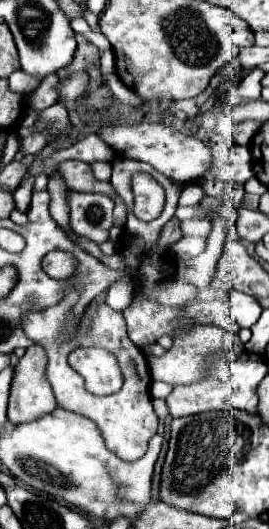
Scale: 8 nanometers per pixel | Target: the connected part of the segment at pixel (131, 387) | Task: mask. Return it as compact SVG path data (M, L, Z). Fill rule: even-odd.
M71 290L61 300L61 304L49 308L49 310L43 310L43 312L31 310L25 316L25 332L37 334L37 344L41 344L47 352L49 360L45 366L45 376L55 392L57 404L65 410L71 410L71 412L91 418L103 432L103 438L105 438L109 450L113 450L119 458L129 460L129 462L137 460L145 454L147 442L157 432L157 414L153 412L153 404L151 404L151 396L149 396L151 374L149 374L147 358L141 350L137 350L137 346L133 346L133 342L129 342L129 336L125 330L125 320L121 318L121 312L111 310L107 304L99 304L99 312L93 316L93 324L91 324L89 332L85 332L83 336L79 336L79 332L73 332L69 336L69 342L57 342L57 332L61 332L65 328L65 322L71 316L71 308L75 306L75 302L77 302L77 292ZM79 346L97 346L97 348L105 348L111 354L115 354L115 358L119 360L123 378L125 378L125 384L119 392L115 392L111 396L95 396L85 388L83 376L67 364L69 352L73 352Z

